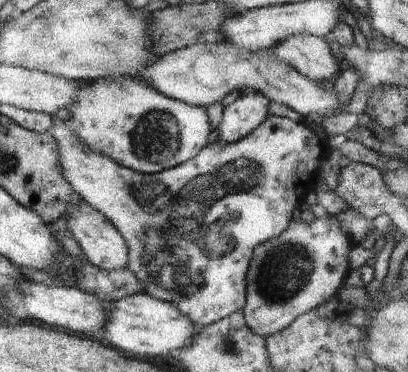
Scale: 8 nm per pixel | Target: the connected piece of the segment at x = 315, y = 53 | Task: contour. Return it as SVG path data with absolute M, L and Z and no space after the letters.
M308 34L293 35L269 51L288 62L288 66L292 66L300 75L318 83L334 82L334 76L341 71L329 44L322 37Z

